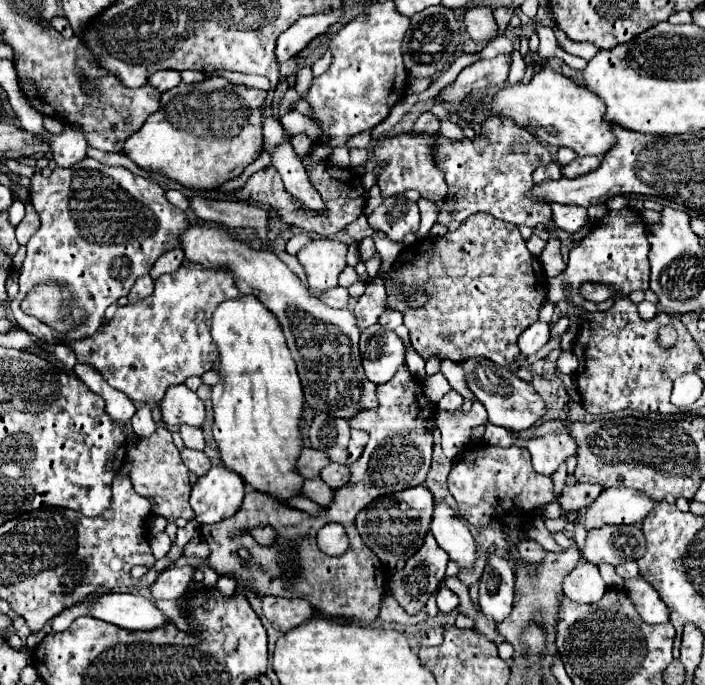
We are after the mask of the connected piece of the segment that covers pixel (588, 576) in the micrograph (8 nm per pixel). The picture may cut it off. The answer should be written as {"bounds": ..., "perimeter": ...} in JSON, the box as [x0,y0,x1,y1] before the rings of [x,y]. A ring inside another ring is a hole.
{"bounds":[564,563,608,603],"perimeter":[[[580,563],[564,579],[564,595],[576,603],[598,603],[606,589],[608,587],[600,577],[598,567],[592,563]]]}

